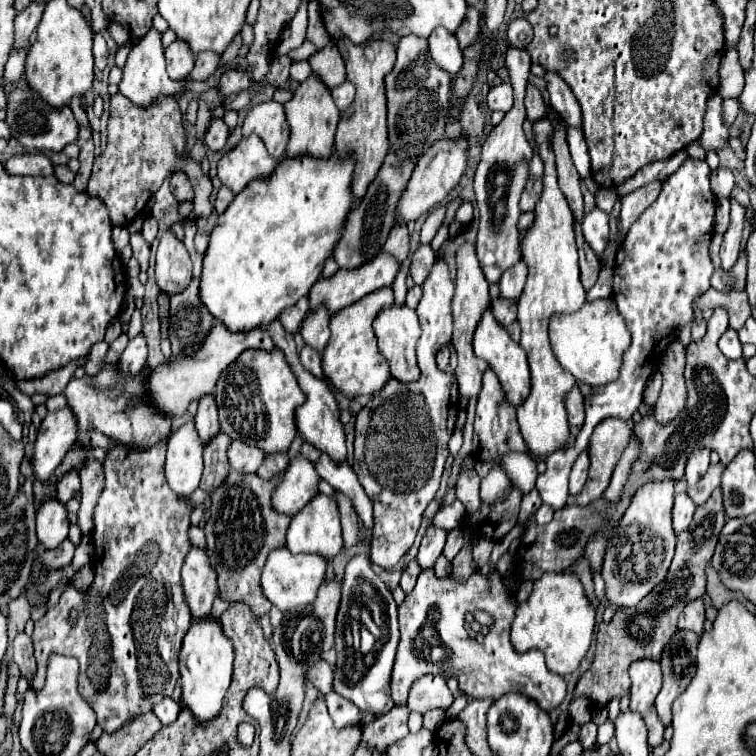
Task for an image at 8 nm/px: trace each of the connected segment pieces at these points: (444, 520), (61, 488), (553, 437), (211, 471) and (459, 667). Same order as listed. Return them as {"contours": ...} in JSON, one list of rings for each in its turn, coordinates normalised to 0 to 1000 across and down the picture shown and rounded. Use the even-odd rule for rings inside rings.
{"contours":[[[[601,663],[598,668],[585,671],[577,681],[574,681],[574,694],[577,697],[608,697],[611,694],[611,684],[614,684],[614,668],[608,663]]],[[[93,623],[93,626],[87,626],[87,628],[79,634],[79,639],[77,639],[77,644],[74,644],[74,660],[77,660],[82,668],[87,668],[103,649],[106,649],[103,623]]],[[[722,155],[706,163],[706,187],[712,194],[709,202],[720,216],[720,231],[717,231],[720,253],[714,258],[714,266],[706,274],[706,292],[688,321],[690,345],[698,353],[698,369],[685,396],[685,427],[690,435],[688,459],[696,464],[698,480],[701,480],[704,517],[701,517],[701,525],[683,544],[685,544],[688,573],[698,586],[701,602],[706,607],[722,607],[728,599],[749,591],[751,554],[749,554],[746,522],[759,512],[759,499],[741,485],[741,480],[730,467],[730,456],[725,448],[725,427],[730,417],[762,414],[775,398],[775,385],[767,374],[767,358],[765,358],[765,332],[759,321],[759,287],[735,237],[735,213],[733,213],[730,189],[728,189],[730,173],[733,168]]],[[[288,573],[272,591],[270,591],[270,628],[267,628],[267,636],[265,636],[265,644],[270,649],[283,649],[294,636],[296,631],[302,628],[304,623],[304,615],[302,615],[302,607],[299,607],[299,594],[302,594],[302,575],[296,573]]],[[[571,753],[556,758],[550,776],[545,784],[537,787],[537,792],[526,800],[526,821],[529,821],[529,848],[526,848],[526,864],[524,864],[524,877],[519,888],[519,925],[521,933],[534,933],[540,922],[540,911],[545,909],[545,901],[550,896],[561,896],[561,890],[571,893],[585,893],[585,896],[598,896],[603,893],[608,901],[608,911],[616,914],[624,925],[659,925],[672,914],[690,917],[701,925],[706,925],[720,940],[735,938],[746,925],[749,925],[749,903],[741,893],[733,893],[725,888],[720,877],[720,866],[714,861],[698,861],[698,864],[685,864],[680,861],[675,851],[675,824],[680,819],[683,808],[683,792],[677,792],[664,771],[664,763],[659,758],[653,761],[635,761],[632,755],[616,769],[616,771],[601,771],[595,763],[579,766]],[[640,806],[653,813],[653,827],[648,829],[648,837],[640,840],[638,848],[624,845],[619,835],[614,832],[614,811],[616,808],[630,808]]]]}

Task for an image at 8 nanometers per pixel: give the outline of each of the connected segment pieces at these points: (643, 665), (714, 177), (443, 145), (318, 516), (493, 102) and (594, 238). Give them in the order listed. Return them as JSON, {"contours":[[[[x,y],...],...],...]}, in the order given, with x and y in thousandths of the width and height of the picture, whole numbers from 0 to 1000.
{"contours":[[[[841,872],[833,880],[833,935],[844,940],[857,962],[857,985],[868,988],[876,983],[878,959],[868,946],[865,925],[876,909],[876,890],[873,877],[862,872]]],[[[944,224],[939,229],[939,245],[942,245],[942,253],[947,261],[966,261],[966,253],[971,247],[971,231],[966,224]]],[[[608,181],[606,187],[577,187],[553,213],[529,266],[524,274],[524,298],[540,298],[569,282],[569,276],[579,274],[593,255],[606,245],[614,224],[616,224],[616,184]]],[[[421,652],[392,684],[381,697],[378,724],[384,731],[418,731],[429,739],[439,739],[452,726],[452,705],[450,705],[450,681],[442,657],[431,657]]],[[[672,107],[651,115],[646,123],[646,142],[651,147],[675,147],[677,144],[677,112]]],[[[786,274],[780,282],[772,284],[770,290],[770,306],[772,306],[772,316],[780,321],[780,327],[796,337],[796,332],[802,329],[804,313],[807,313],[807,290],[804,284]]]]}

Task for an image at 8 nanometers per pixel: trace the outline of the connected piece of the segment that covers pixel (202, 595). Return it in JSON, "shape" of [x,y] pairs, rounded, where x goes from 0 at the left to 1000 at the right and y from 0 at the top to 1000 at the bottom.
{"shape":[[[254,726],[241,747],[241,782],[251,803],[254,819],[275,816],[280,795],[288,787],[286,758],[275,745],[270,726]]]}

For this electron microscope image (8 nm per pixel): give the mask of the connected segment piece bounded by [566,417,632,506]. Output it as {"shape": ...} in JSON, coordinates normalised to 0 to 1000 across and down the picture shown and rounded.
{"shape":[[[804,552],[788,562],[780,578],[780,620],[775,642],[767,655],[753,655],[749,668],[778,668],[796,657],[796,652],[807,642],[807,631],[823,602],[823,594],[828,594],[831,589],[833,570],[833,562],[817,552]]]}

